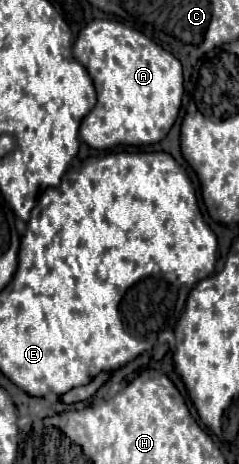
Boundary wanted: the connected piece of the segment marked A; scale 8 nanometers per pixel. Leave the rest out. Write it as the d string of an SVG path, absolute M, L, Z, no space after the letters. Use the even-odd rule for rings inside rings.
M92 20L80 34L74 44L74 60L80 62L90 78L94 80L98 102L90 110L90 114L80 124L80 138L96 148L96 150L112 150L118 146L144 146L144 144L156 144L174 126L180 104L182 104L182 64L178 58L174 58L170 52L166 52L162 46L154 44L150 38L146 38L142 32L128 28L116 20Z

